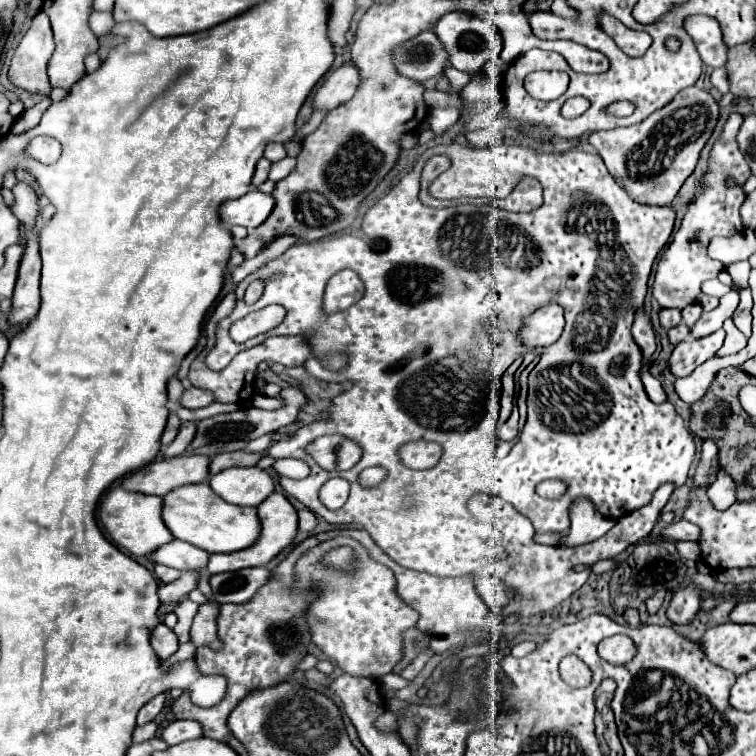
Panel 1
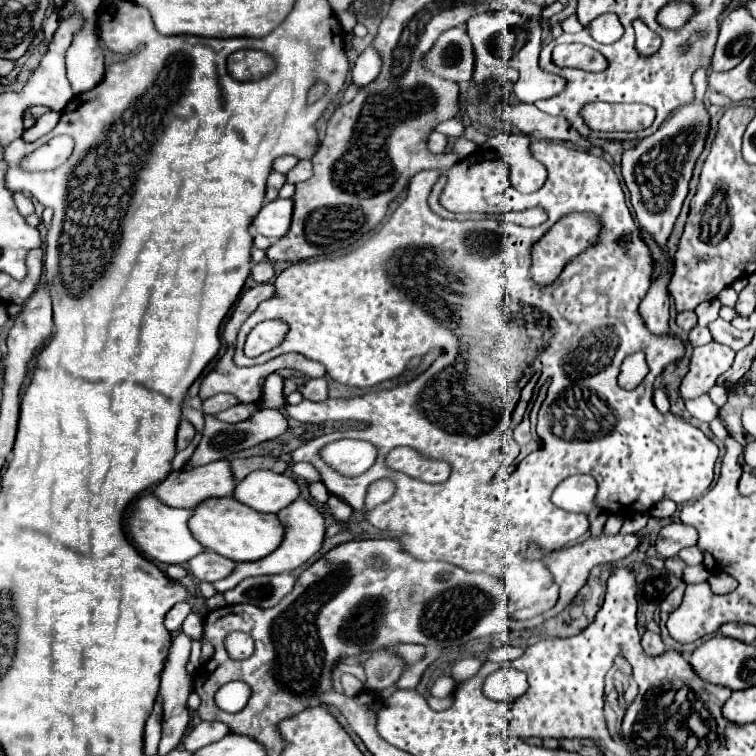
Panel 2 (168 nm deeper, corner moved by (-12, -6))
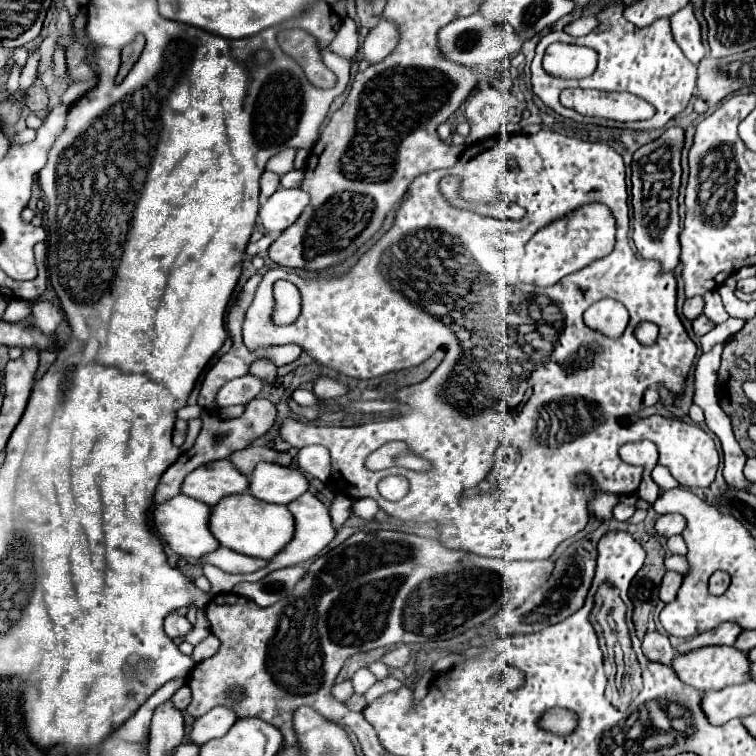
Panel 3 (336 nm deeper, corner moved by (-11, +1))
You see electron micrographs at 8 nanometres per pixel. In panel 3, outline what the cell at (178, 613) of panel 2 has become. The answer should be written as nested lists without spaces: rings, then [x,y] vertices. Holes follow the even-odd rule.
[[[175,611],[169,613],[167,619],[165,619],[165,633],[167,633],[171,639],[181,639],[181,637],[185,637],[191,629],[193,629],[193,625],[187,621],[187,617],[177,615]]]

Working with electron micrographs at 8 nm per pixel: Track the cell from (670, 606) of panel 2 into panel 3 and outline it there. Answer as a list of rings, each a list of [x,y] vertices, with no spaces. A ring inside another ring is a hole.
[[[667,571],[665,577],[661,579],[661,589],[659,589],[659,597],[663,603],[671,603],[681,587],[681,575],[675,571]]]

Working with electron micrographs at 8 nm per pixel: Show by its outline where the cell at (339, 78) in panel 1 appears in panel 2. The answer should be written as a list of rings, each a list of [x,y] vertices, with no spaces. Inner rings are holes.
[[[366,48],[354,68],[352,68],[352,84],[356,84],[358,88],[364,88],[368,86],[372,80],[376,80],[376,76],[380,74],[380,68],[382,68],[382,60],[380,60],[380,54],[374,50],[374,48]]]

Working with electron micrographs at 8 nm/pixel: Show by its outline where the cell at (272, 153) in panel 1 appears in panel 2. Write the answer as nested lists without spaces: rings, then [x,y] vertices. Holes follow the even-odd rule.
[[[280,156],[280,158],[276,158],[276,162],[274,162],[274,170],[286,174],[286,172],[292,170],[296,164],[298,164],[298,158],[296,158],[296,156]]]

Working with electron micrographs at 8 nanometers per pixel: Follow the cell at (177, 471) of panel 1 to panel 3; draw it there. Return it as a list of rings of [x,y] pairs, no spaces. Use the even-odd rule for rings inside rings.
[[[221,459],[189,473],[183,481],[183,493],[213,507],[227,495],[245,493],[247,485],[249,479],[239,473],[229,459]]]

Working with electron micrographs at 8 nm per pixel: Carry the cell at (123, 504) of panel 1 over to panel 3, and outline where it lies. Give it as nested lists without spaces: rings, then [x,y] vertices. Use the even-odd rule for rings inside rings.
[[[177,495],[171,501],[165,501],[163,505],[155,505],[155,511],[153,511],[153,523],[161,539],[177,555],[193,561],[201,561],[205,555],[213,553],[219,547],[219,541],[209,531],[209,517],[211,517],[211,507],[187,495]]]

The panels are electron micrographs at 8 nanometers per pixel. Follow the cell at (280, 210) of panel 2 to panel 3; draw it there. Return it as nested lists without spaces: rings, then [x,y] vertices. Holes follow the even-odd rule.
[[[277,189],[265,205],[261,205],[259,219],[267,231],[285,231],[297,221],[303,209],[309,205],[303,189]]]

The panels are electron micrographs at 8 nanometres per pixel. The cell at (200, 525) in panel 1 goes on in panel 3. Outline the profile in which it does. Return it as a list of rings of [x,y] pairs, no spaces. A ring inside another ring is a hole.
[[[243,493],[223,497],[223,501],[219,501],[219,505],[213,507],[209,527],[223,547],[229,547],[249,557],[273,559],[293,539],[295,519],[287,505],[271,505],[251,497],[249,493]]]

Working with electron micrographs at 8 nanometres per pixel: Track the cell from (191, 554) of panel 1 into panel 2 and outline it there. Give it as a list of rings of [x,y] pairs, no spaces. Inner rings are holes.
[[[206,550],[206,552],[202,552],[200,556],[194,556],[192,560],[188,560],[186,566],[188,566],[190,574],[192,574],[198,582],[204,582],[204,580],[206,580],[206,582],[216,582],[216,580],[226,578],[226,576],[234,570],[236,562],[224,558],[224,556],[216,554],[216,552]]]

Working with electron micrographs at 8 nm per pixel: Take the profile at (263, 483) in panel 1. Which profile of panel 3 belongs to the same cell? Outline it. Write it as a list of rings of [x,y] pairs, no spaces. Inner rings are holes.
[[[259,463],[249,475],[249,493],[267,503],[291,503],[305,491],[307,479],[295,467]]]

